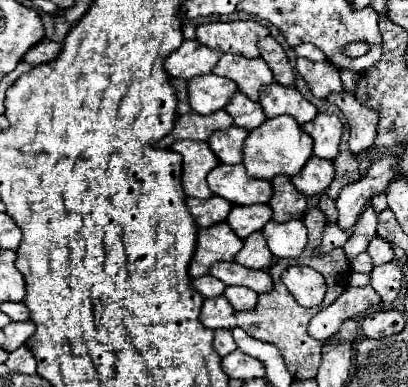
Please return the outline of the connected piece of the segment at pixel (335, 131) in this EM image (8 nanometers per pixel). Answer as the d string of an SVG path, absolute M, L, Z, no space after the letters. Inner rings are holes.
M319 114L313 122L305 124L303 130L311 136L313 130L313 154L317 158L325 158L325 160L335 160L337 152L339 152L339 142L341 142L341 134L343 134L343 124L337 116L329 116L329 114Z

